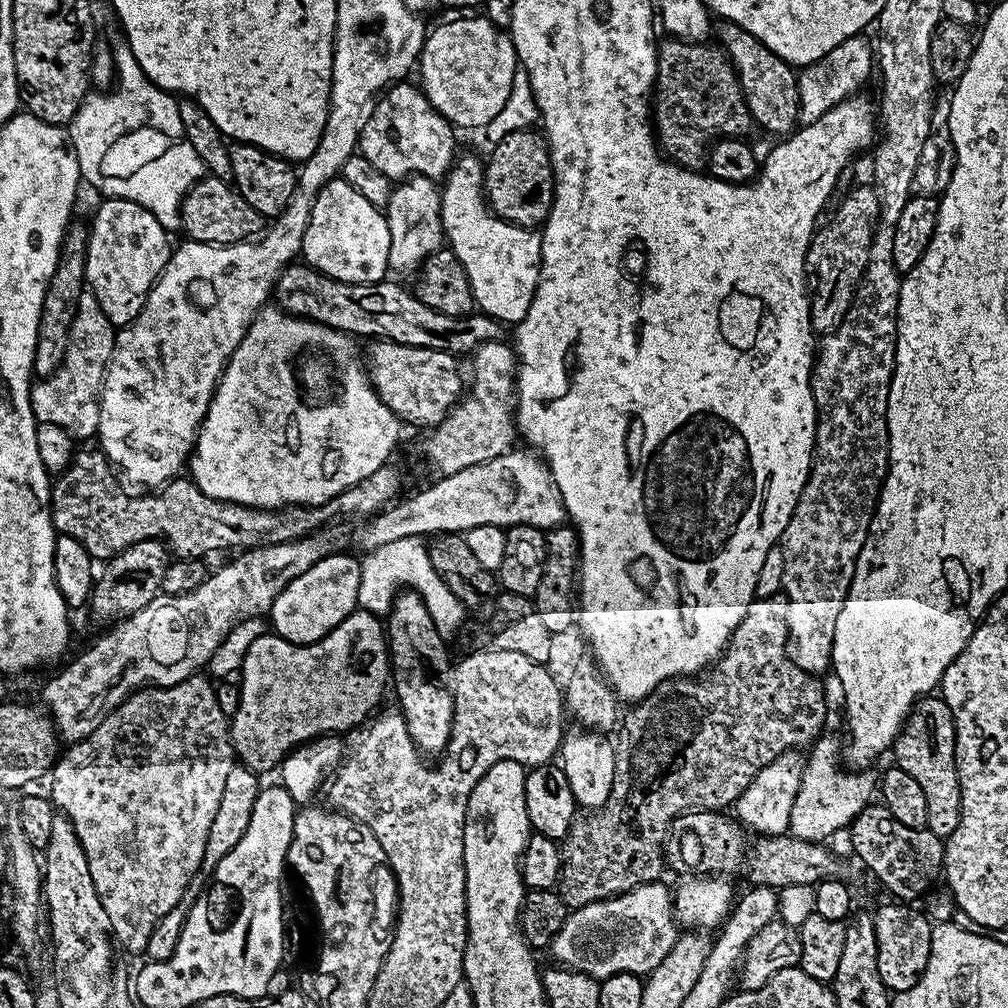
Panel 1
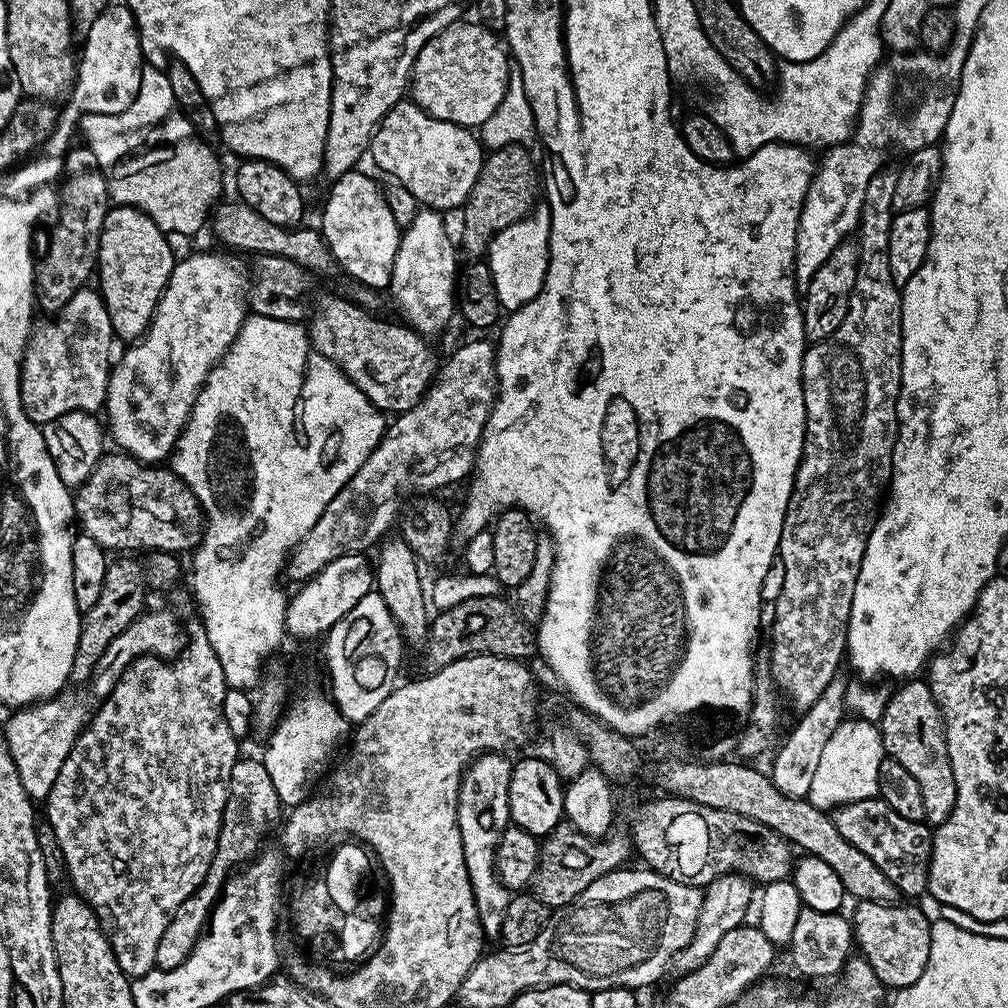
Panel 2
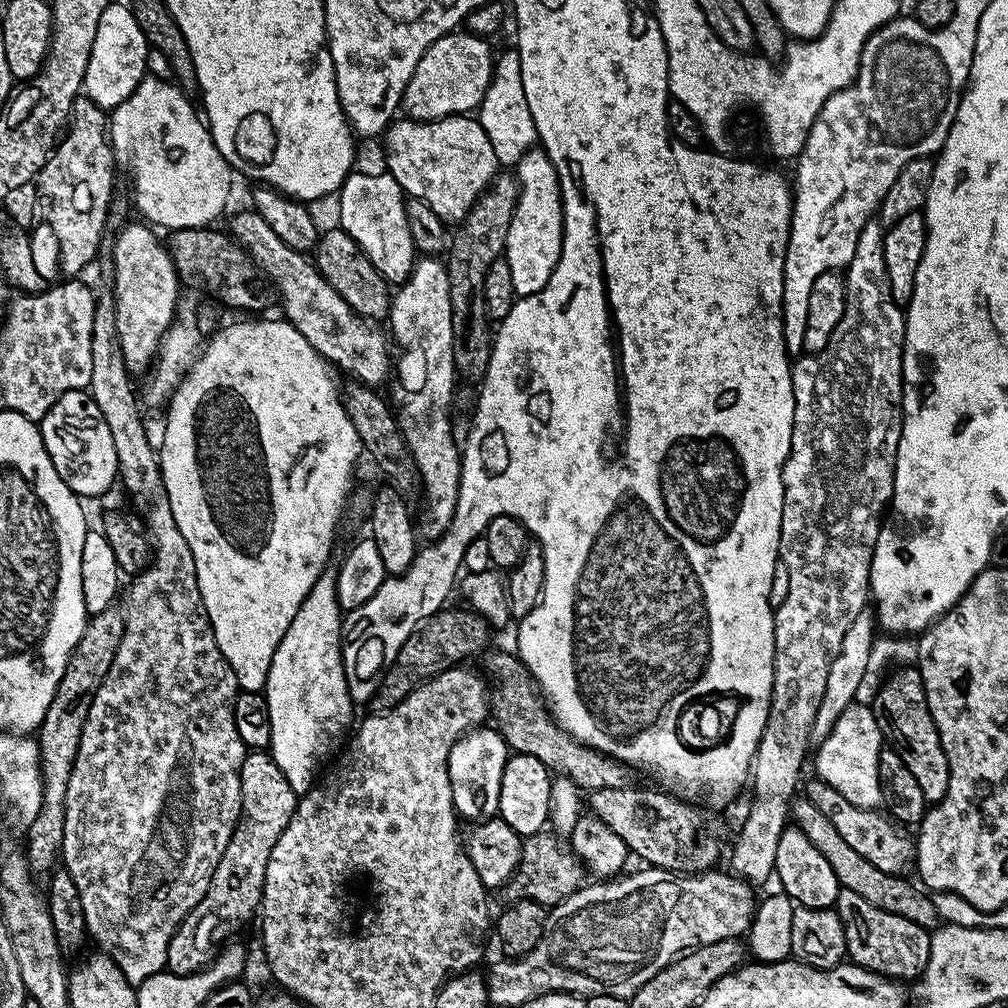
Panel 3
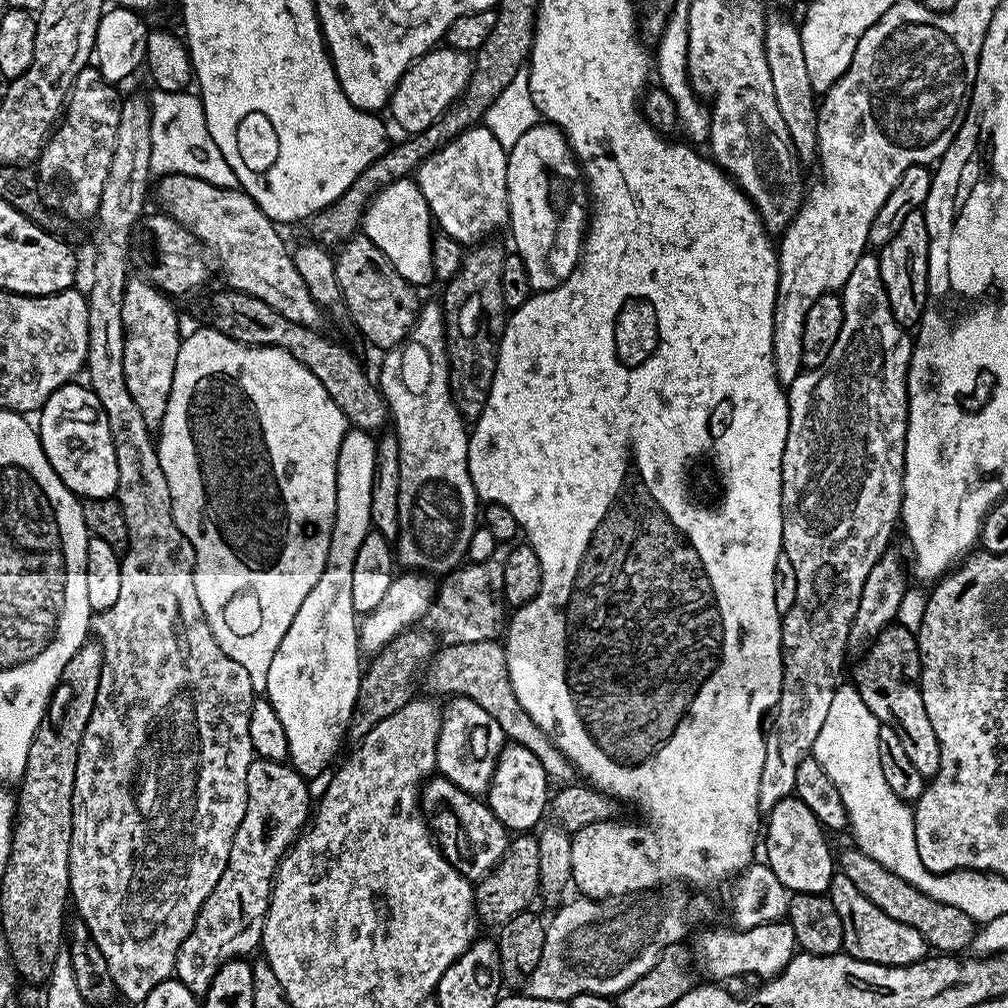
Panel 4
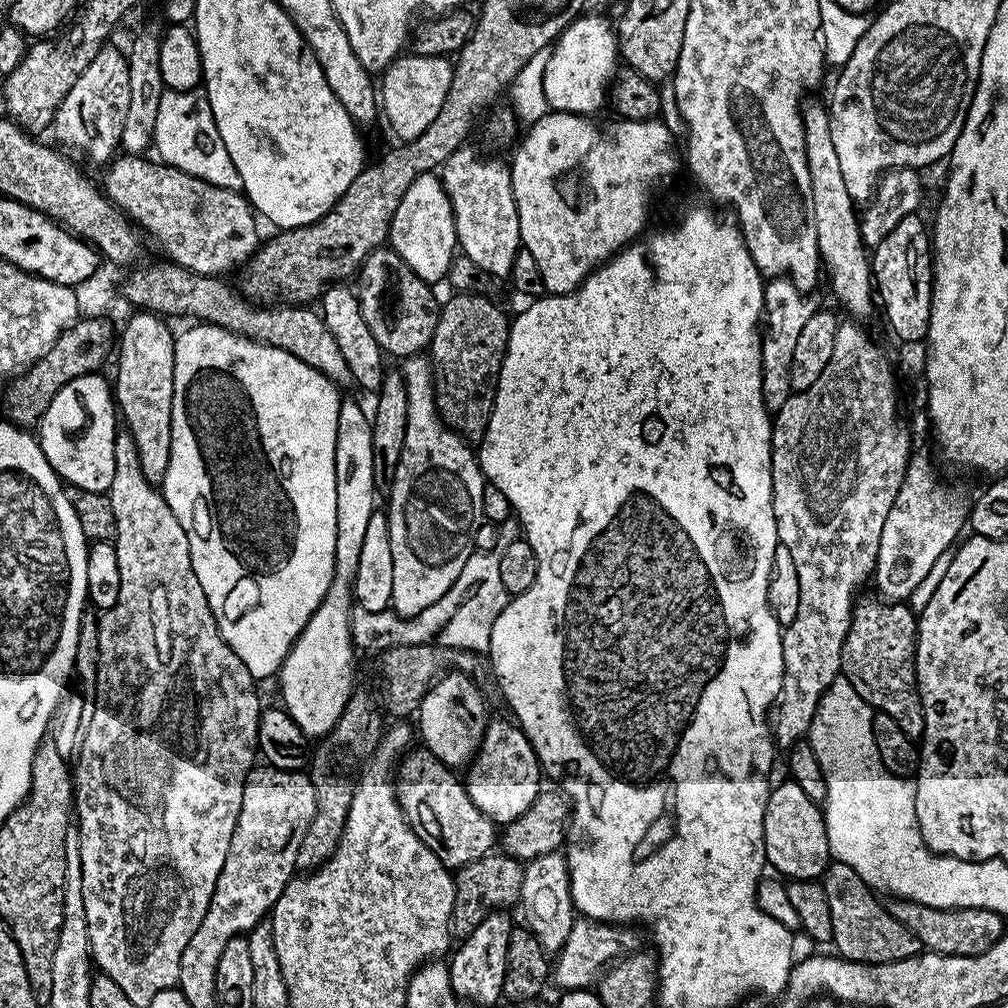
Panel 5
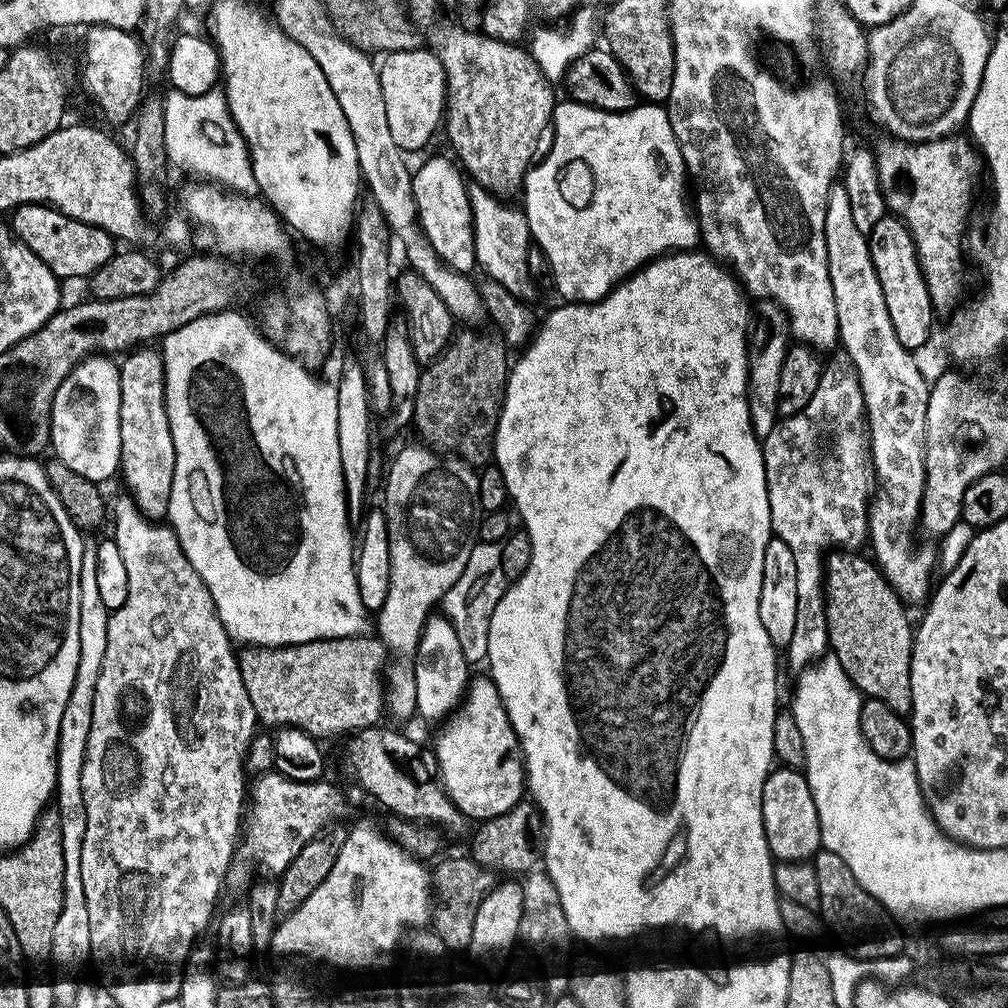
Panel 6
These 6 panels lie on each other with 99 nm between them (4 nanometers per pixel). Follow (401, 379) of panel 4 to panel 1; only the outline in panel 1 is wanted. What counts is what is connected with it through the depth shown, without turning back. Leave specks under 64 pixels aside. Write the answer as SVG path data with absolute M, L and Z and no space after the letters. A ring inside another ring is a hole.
M415 174L393 187L392 197L386 209L390 230L388 267L393 273L412 271L415 273L424 261L435 252L439 252L445 243L444 223L440 213L440 194L441 189L437 181Z

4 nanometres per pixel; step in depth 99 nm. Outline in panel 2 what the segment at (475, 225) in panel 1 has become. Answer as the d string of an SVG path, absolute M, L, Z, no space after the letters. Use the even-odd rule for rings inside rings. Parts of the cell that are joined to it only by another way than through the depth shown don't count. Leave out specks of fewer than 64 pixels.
M537 203L536 207L519 222L506 226L506 230L498 232L488 245L486 263L494 278L494 290L500 299L501 309L521 308L542 290L548 269L551 221L552 211L548 209L547 203Z

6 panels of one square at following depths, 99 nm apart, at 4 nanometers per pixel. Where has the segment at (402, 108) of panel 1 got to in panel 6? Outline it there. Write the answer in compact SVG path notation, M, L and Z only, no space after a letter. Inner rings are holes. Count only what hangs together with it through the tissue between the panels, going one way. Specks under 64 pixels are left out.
M478 183L468 189L468 201L472 207L472 225L474 226L474 250L479 271L487 279L502 282L510 294L520 300L531 301L531 296L538 292L528 273L528 245L533 243L528 220L523 211L512 202L505 202L501 197L488 192Z

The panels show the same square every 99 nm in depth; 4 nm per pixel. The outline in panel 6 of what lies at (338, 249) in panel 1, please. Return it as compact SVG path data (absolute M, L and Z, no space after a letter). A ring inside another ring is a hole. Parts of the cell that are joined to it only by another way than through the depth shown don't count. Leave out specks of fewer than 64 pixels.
M432 156L420 169L417 167L412 178L412 197L416 203L420 229L438 258L454 271L468 274L471 268L477 267L472 207L468 201L469 185L464 184L461 169L449 160L444 156Z

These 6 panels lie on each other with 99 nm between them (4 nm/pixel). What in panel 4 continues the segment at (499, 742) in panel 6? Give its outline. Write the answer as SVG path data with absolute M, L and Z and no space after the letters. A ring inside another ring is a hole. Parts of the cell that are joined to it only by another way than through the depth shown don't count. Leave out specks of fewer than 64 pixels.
M508 742L496 760L496 769L486 793L486 803L505 828L516 834L524 834L532 830L532 827L535 829L545 819L544 812L546 816L550 804L548 787L550 781L546 770L542 770L542 762L538 762L538 758L534 758L526 746Z

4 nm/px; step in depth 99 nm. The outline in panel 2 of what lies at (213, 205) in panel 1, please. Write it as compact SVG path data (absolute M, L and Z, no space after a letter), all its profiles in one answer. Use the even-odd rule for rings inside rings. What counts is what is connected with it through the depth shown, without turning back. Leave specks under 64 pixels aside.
M233 198L229 204L220 202L215 205L210 216L210 228L212 232L228 248L238 248L248 252L247 254L263 254L266 256L281 256L287 260L298 262L309 274L324 272L328 267L333 267L332 252L324 241L323 235L312 228L297 226L295 228L283 228L267 218L262 218L258 210L246 206L239 199Z

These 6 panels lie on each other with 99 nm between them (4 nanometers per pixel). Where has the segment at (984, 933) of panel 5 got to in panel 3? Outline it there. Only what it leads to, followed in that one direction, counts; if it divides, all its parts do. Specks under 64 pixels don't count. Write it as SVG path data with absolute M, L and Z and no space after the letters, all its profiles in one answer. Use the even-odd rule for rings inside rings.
M805 798L793 799L790 805L790 820L795 827L802 830L802 834L806 834L806 838L810 838L810 842L814 842L814 846L818 846L818 854L822 854L822 858L830 862L830 870L834 870L841 888L854 890L854 894L866 898L870 906L878 906L878 910L886 910L886 914L898 914L898 918L906 918L923 928L932 930L941 923L936 901L923 887L915 883L912 885L903 875L883 873L873 863L862 858L838 834L837 827L814 806L813 802Z

